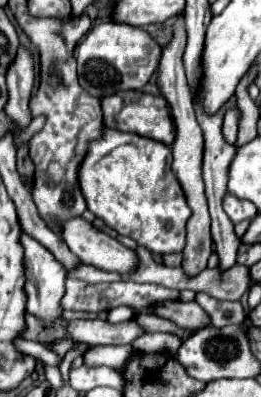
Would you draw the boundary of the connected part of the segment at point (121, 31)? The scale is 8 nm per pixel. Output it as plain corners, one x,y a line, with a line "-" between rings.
99,23
89,29
77,47
79,85
93,97
115,95
119,91
141,89
161,59
161,47
141,27
125,23

